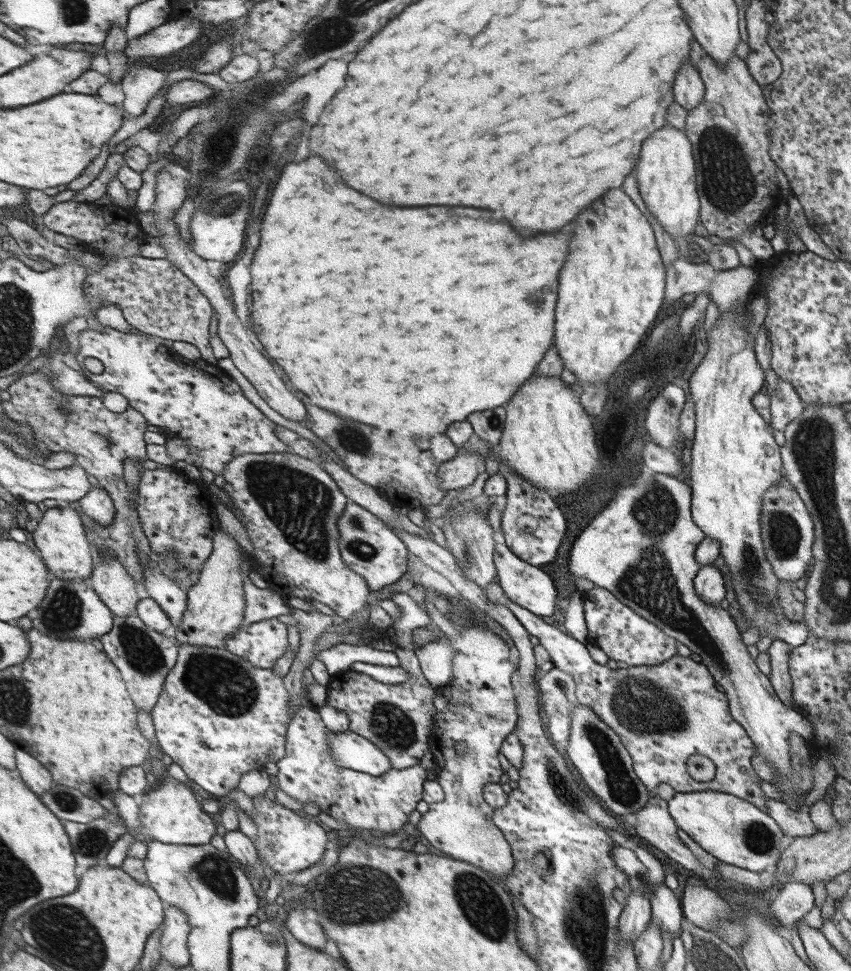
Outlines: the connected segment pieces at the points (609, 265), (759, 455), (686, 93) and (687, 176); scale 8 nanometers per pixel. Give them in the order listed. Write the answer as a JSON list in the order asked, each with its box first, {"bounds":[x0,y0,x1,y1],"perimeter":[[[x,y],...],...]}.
[{"bounds":[554,188,666,386],"perimeter":[[[618,188],[596,200],[588,212],[580,212],[580,218],[576,218],[574,224],[578,224],[578,228],[574,230],[572,252],[564,272],[560,272],[560,308],[556,308],[554,345],[563,360],[563,368],[570,370],[583,386],[602,385],[612,380],[612,374],[634,354],[642,334],[654,324],[664,300],[666,268],[647,215]]]},{"bounds":[689,302,811,648],"perimeter":[[[737,302],[731,310],[721,312],[720,317],[716,319],[710,334],[707,335],[708,352],[689,380],[691,394],[689,398],[694,401],[697,416],[695,436],[689,443],[692,449],[690,482],[692,496],[695,496],[692,499],[695,523],[703,529],[706,536],[719,542],[720,554],[726,561],[728,572],[732,576],[736,607],[742,612],[746,622],[760,631],[761,638],[772,636],[774,641],[786,642],[793,648],[800,647],[807,643],[811,632],[804,621],[798,623],[784,616],[778,600],[778,584],[781,580],[768,562],[762,542],[760,515],[764,493],[782,479],[783,460],[780,460],[782,448],[774,442],[768,424],[752,405],[754,395],[762,390],[766,380],[764,380],[762,365],[756,362],[754,342],[746,332],[746,320],[742,318],[742,314],[736,314],[740,307],[747,307],[747,303]]]},{"bounds":[674,64,705,111],"perimeter":[[[686,64],[678,72],[676,84],[674,84],[674,96],[676,96],[675,102],[683,106],[687,111],[696,108],[703,102],[705,84],[694,65]]]},{"bounds":[636,124,700,241],"perimeter":[[[666,124],[660,132],[654,132],[646,144],[644,144],[644,156],[640,156],[640,168],[636,168],[636,178],[638,178],[638,188],[642,195],[643,202],[650,214],[662,225],[662,228],[671,234],[676,241],[678,238],[688,240],[688,234],[694,232],[698,226],[698,216],[700,216],[700,200],[696,192],[696,166],[690,140],[686,138],[684,132],[672,128]]]}]

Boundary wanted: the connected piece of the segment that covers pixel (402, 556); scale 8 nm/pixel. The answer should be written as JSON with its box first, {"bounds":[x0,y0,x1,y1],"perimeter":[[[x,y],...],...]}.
{"bounds":[339,501,408,591],"perimeter":[[[354,501],[348,502],[347,511],[339,520],[344,560],[355,572],[364,577],[372,591],[388,587],[407,574],[408,550],[404,546],[404,541],[396,538],[396,534],[390,528],[386,528],[384,523]]]}

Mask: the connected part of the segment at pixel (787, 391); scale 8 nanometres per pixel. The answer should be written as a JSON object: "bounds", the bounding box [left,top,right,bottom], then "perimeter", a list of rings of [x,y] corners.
{"bounds":[769,378,804,431],"perimeter":[[[779,378],[778,386],[769,396],[771,423],[773,430],[784,431],[788,424],[802,415],[804,402],[789,382]]]}

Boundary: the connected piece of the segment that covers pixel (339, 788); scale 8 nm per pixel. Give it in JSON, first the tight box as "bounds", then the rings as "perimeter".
{"bounds":[277,705,427,834],"perimeter":[[[309,705],[298,711],[288,733],[288,755],[277,763],[280,788],[303,804],[314,802],[323,812],[344,820],[356,832],[381,830],[390,834],[400,830],[409,821],[408,814],[422,800],[422,786],[427,782],[423,765],[415,764],[404,770],[392,767],[380,776],[344,768],[332,756],[330,733],[320,709]]]}

